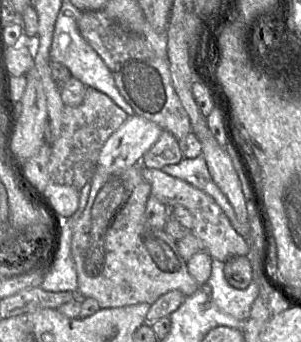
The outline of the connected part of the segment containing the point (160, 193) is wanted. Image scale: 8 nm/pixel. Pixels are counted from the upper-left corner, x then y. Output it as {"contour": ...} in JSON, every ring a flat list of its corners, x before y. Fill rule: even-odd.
{"contour":[[144,167,142,175,150,184,150,196,154,196,168,207,182,205,190,211,194,219,194,226,191,231,203,241,206,251,213,259,226,262,231,258,248,254,249,246,247,242,234,229,229,218,211,196,181,179,168,175,160,169]]}

